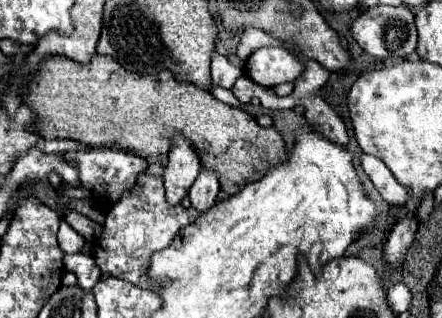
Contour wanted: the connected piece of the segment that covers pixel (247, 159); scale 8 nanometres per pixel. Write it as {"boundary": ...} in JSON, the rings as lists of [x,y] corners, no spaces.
{"boundary":[[[98,53],[86,65],[78,65],[66,57],[44,59],[40,71],[26,87],[24,101],[38,117],[36,131],[42,139],[74,139],[90,147],[120,145],[140,153],[142,157],[158,157],[168,155],[172,147],[172,135],[184,135],[198,151],[202,167],[214,169],[218,173],[220,187],[228,195],[240,193],[248,183],[262,179],[270,167],[278,167],[288,161],[282,135],[274,127],[260,127],[256,119],[244,109],[230,107],[192,83],[176,81],[170,71],[162,71],[160,75],[136,75],[122,69],[118,63],[114,63],[114,59]]]}

